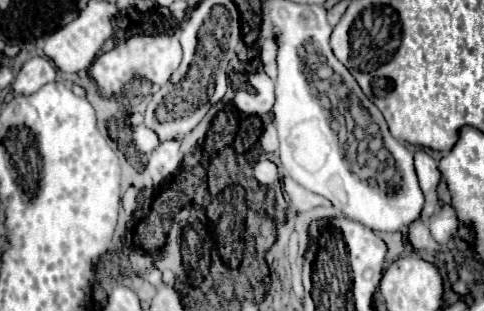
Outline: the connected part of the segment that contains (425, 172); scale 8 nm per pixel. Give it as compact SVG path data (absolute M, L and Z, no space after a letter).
M423 150L415 152L415 172L419 178L419 184L423 186L423 192L433 192L433 196L437 196L437 186L441 182L441 170L437 166L437 162Z

